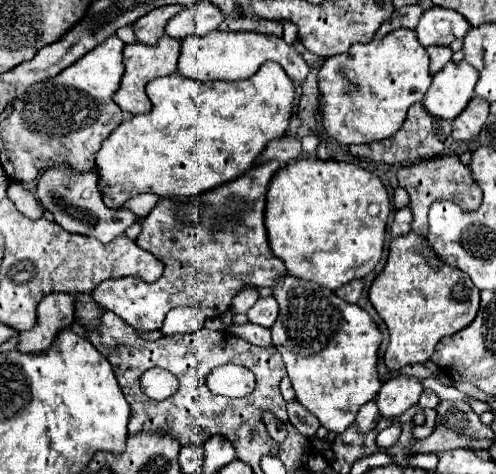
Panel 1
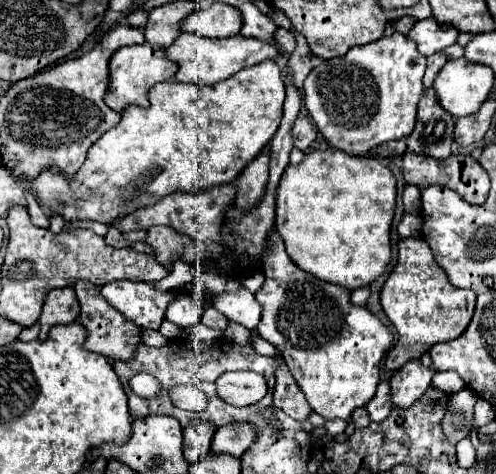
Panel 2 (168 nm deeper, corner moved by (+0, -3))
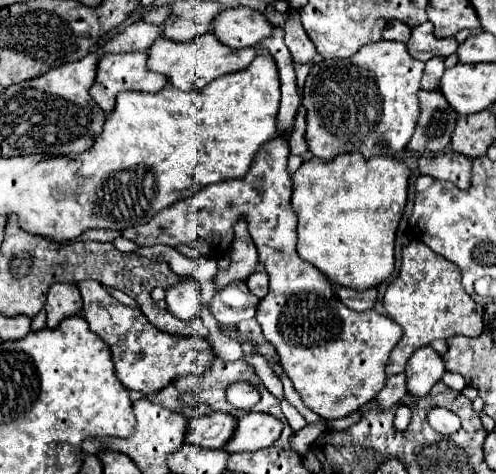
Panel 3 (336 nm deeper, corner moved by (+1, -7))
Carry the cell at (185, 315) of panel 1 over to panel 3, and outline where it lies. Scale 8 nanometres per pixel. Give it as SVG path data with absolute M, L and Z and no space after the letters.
M187 277L167 287L165 303L167 303L167 309L181 321L189 321L191 317L195 317L201 307L201 295L199 295L197 281L193 277Z

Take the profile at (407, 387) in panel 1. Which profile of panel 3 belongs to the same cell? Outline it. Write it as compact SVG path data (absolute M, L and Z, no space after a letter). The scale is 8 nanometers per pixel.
M429 345L417 349L407 363L407 389L417 397L425 397L431 387L443 377L445 363L443 357Z

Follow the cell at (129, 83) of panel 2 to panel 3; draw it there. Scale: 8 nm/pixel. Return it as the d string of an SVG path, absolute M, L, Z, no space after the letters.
M103 53L99 57L97 65L97 77L91 85L89 93L93 101L105 111L111 113L115 107L115 97L121 91L145 91L145 93L157 93L167 85L167 77L153 73L147 69L147 53Z

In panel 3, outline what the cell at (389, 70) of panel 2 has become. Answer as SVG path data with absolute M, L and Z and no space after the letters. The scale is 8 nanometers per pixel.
M377 41L349 59L323 59L307 75L303 107L307 111L305 143L319 159L359 151L367 159L395 155L409 143L419 119L419 81L425 63L413 59L403 43Z

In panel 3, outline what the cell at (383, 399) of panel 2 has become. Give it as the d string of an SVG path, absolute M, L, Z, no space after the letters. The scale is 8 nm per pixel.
M405 373L387 377L385 387L377 395L377 401L379 401L381 409L389 409L389 407L397 405L399 399L403 399L403 397L405 397Z

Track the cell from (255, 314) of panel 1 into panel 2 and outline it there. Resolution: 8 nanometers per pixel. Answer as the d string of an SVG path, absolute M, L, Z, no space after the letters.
M240 287L236 293L222 293L214 297L214 307L232 321L238 321L246 329L256 329L262 317L262 305L256 303L256 297Z

